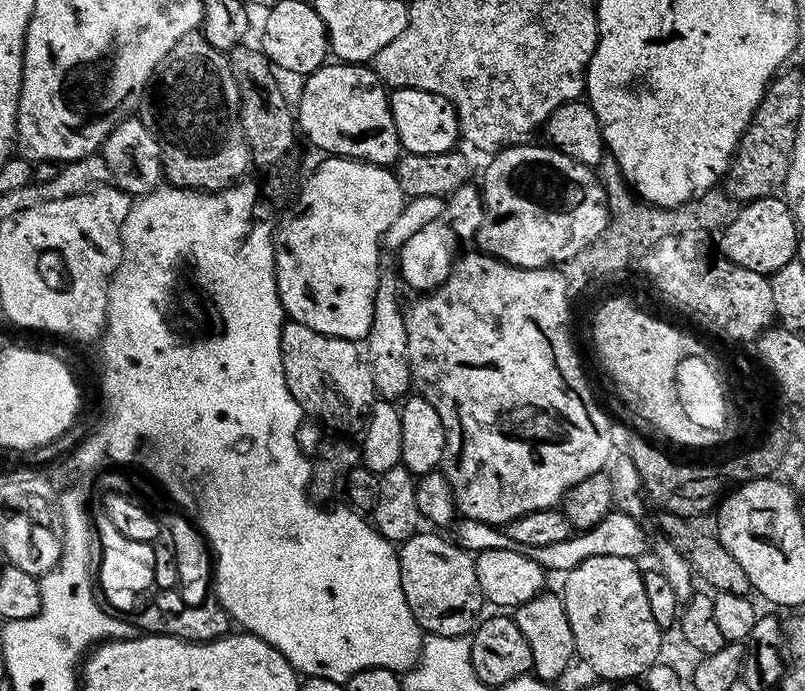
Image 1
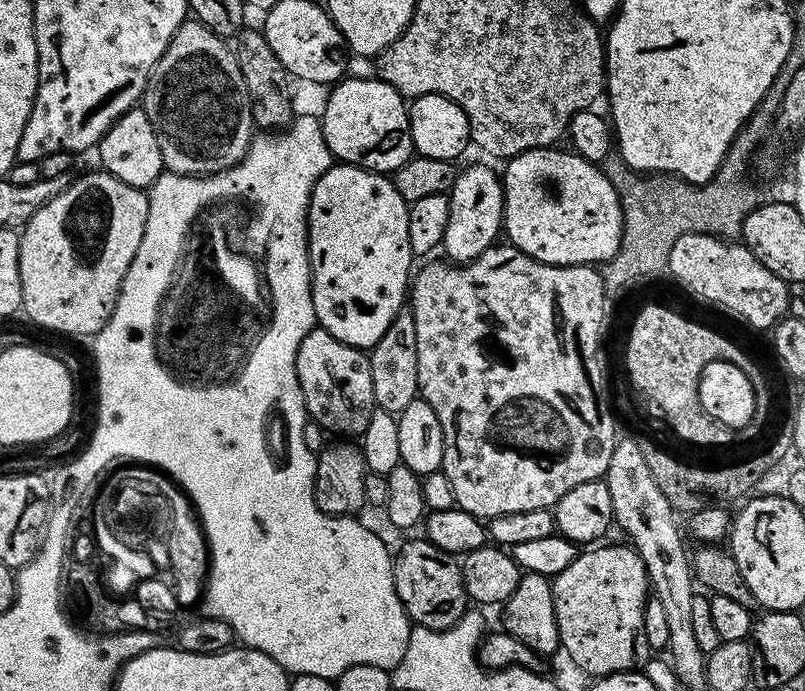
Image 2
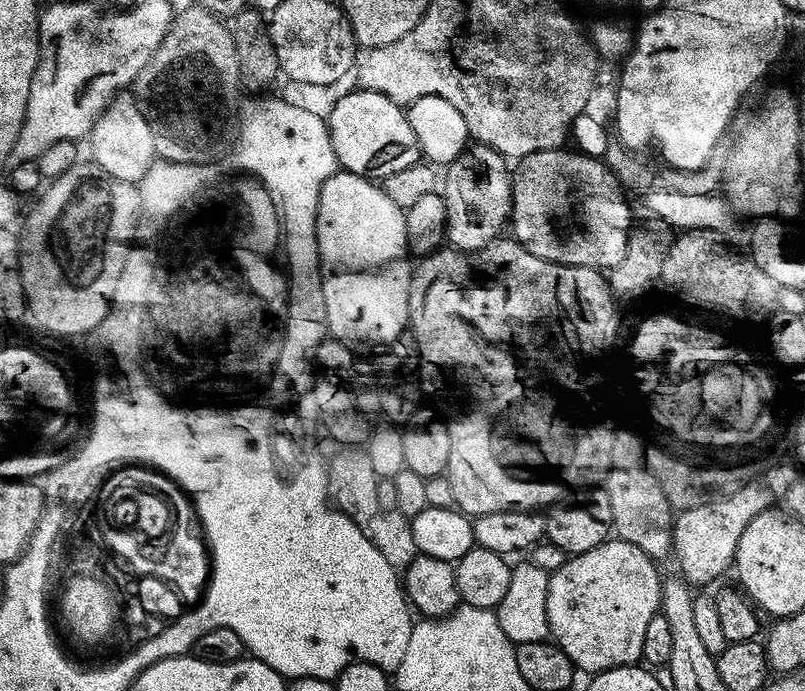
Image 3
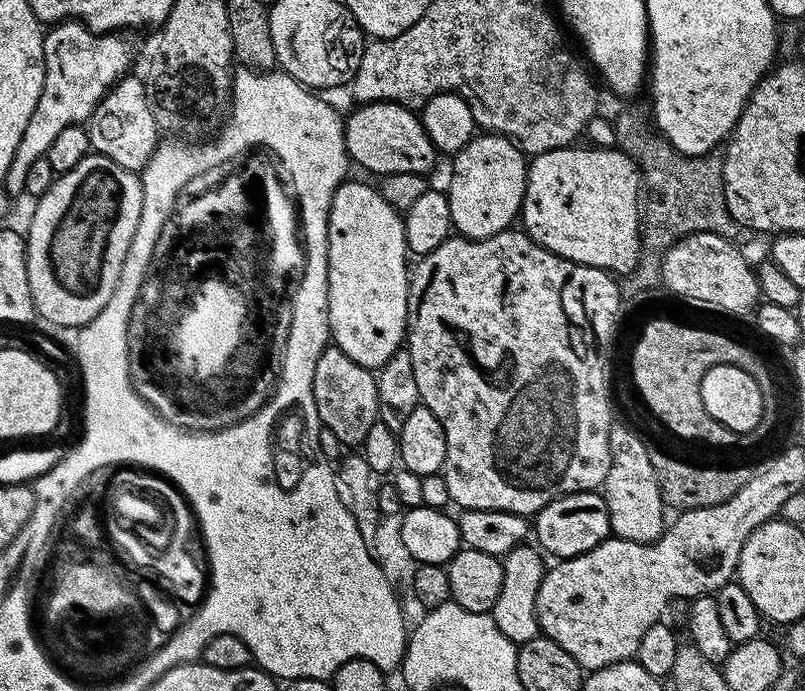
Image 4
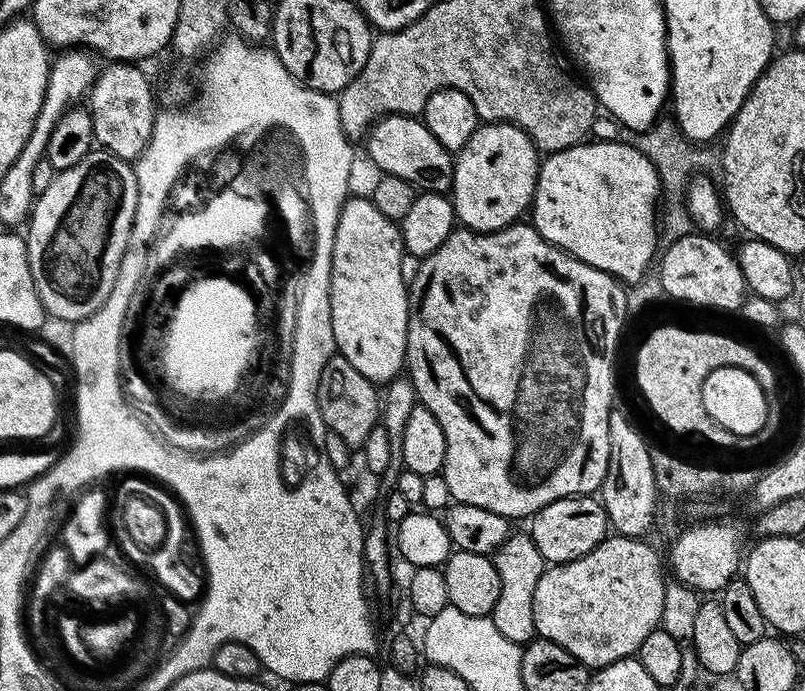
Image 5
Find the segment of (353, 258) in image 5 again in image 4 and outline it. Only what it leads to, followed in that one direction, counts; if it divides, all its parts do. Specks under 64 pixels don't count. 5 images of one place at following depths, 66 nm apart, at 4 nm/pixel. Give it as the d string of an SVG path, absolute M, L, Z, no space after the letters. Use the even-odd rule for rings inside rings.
M341 184L328 210L331 343L354 358L358 366L381 369L406 340L409 279L410 253L403 215L373 185Z

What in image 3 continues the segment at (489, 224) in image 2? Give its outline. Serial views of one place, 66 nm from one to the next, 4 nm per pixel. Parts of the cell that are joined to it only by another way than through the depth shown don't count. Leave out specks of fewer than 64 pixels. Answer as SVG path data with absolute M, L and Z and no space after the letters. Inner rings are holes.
M485 144L469 147L451 164L447 165L442 176L442 195L446 202L446 222L448 223L447 243L461 252L477 252L485 248L505 231L512 214L512 187L514 176L508 172L509 161L501 152L487 148Z

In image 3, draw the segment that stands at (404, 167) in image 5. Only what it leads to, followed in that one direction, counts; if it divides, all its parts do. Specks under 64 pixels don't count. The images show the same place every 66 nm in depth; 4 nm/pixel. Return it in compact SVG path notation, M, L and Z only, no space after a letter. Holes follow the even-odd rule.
M363 90L364 92L348 92L336 100L332 113L327 113L328 132L332 145L335 146L338 164L343 171L353 172L369 178L383 178L402 170L406 166L421 163L422 151L418 138L414 134L414 126L410 126L408 113L397 101L386 94Z

